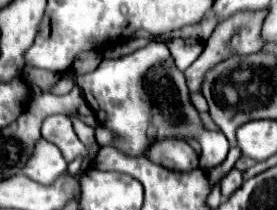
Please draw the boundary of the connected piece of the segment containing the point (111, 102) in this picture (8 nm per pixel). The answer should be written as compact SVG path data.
M148 43L142 49L136 49L130 55L122 55L118 59L102 59L102 63L92 71L78 75L78 87L84 93L86 103L96 113L96 119L118 133L116 149L128 155L144 155L144 149L152 143L152 139L178 137L190 139L196 137L204 151L204 169L212 169L220 165L228 155L228 139L220 131L206 131L198 117L198 111L190 101L160 101L168 97L176 97L182 91L182 73L176 69L174 59L166 43Z

